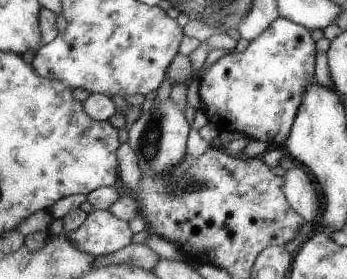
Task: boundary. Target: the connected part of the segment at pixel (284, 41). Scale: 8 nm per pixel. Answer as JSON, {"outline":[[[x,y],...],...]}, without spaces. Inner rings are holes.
{"outline":[[[279,17],[269,24],[263,34],[259,34],[253,42],[250,42],[244,52],[231,52],[224,55],[211,64],[201,76],[197,75],[197,71],[192,68],[189,56],[183,56],[181,52],[177,52],[167,68],[165,78],[169,76],[173,86],[189,78],[198,79],[204,116],[210,125],[217,127],[218,131],[243,132],[250,139],[267,142],[271,147],[283,148],[292,134],[292,126],[295,124],[300,105],[303,104],[305,90],[308,89],[309,82],[314,80],[315,56],[317,52],[315,52],[315,40],[311,38],[311,32],[289,19]]]}

